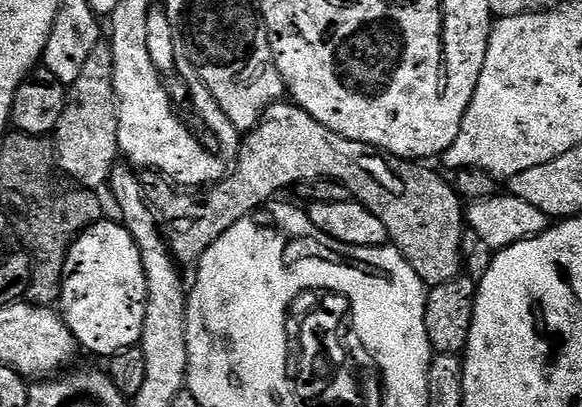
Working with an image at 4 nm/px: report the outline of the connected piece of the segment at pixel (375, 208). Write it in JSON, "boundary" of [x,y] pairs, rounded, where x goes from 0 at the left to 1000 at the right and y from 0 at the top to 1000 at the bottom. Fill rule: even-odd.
{"boundary":[[[483,251],[464,258],[454,273],[454,287],[443,300],[440,317],[414,342],[412,371],[405,378],[405,400],[399,405],[399,420],[383,442],[363,455],[356,469],[344,477],[352,482],[318,477],[289,435],[259,418],[242,420],[239,437],[247,469],[247,491],[271,533],[273,548],[287,563],[289,612],[311,651],[335,651],[342,644],[354,624],[354,614],[361,614],[361,604],[368,604],[368,595],[375,595],[375,585],[381,585],[381,575],[388,575],[388,565],[395,565],[402,545],[416,545],[419,531],[431,531],[442,516],[452,514],[462,494],[474,486],[466,482],[478,479],[486,462],[495,462],[500,452],[514,457],[538,442],[572,442],[595,457],[605,489],[629,506],[636,526],[644,526],[655,541],[656,555],[663,555],[672,607],[682,609],[691,634],[698,634],[698,644],[711,654],[711,673],[718,673],[718,683],[730,703],[741,703],[773,693],[792,676],[790,617],[794,575],[801,558],[801,511],[771,445],[768,452],[753,425],[729,410],[735,408],[686,383],[668,383],[651,364],[637,364],[632,354],[588,339],[588,329],[560,319],[560,310],[546,300],[546,290],[533,290],[533,280],[526,280],[526,270],[519,270],[510,256]]]}

